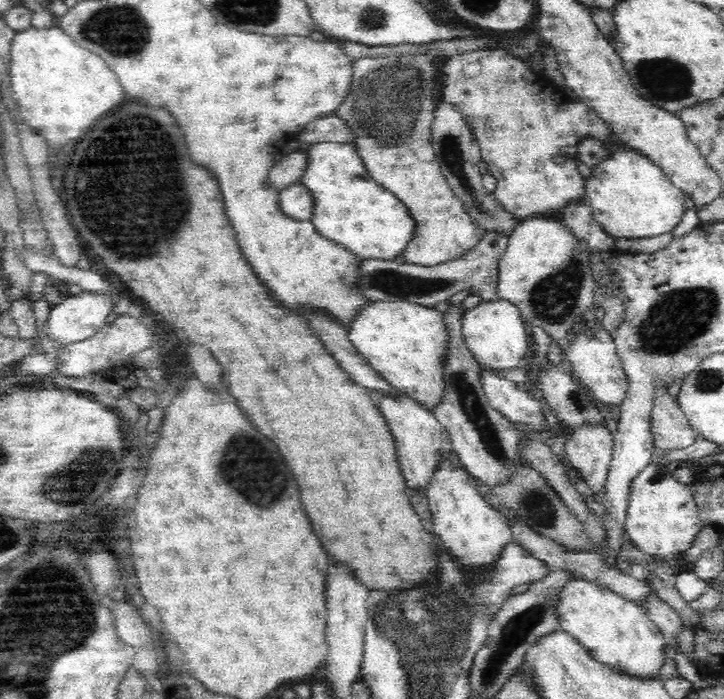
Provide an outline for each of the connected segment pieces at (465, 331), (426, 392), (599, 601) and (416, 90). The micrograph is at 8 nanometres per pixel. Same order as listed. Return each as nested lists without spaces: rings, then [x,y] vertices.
[[[504,299],[482,301],[479,306],[463,314],[461,331],[467,347],[481,365],[498,370],[510,370],[524,365],[529,330],[524,326],[522,315],[514,304]]]
[[[406,300],[373,301],[358,314],[348,331],[358,354],[399,393],[432,412],[442,404],[449,342],[449,329],[442,312]]]
[[[572,578],[560,591],[556,614],[562,630],[574,635],[603,666],[642,680],[659,678],[668,642],[650,620],[644,606],[626,600],[606,587]]]
[[[430,54],[359,59],[353,69],[353,92],[332,113],[347,122],[354,135],[352,143],[357,149],[358,157],[365,162],[373,181],[394,193],[412,213],[413,219],[416,220],[416,232],[402,255],[406,263],[422,267],[435,267],[462,256],[478,244],[479,238],[486,232],[474,223],[474,219],[464,207],[464,202],[456,197],[448,180],[440,172],[440,162],[431,143],[430,130],[437,107],[434,76],[436,61],[440,60],[440,57]]]

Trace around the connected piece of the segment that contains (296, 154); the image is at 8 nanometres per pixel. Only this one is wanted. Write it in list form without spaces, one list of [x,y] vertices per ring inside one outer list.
[[[305,149],[294,151],[276,161],[269,172],[269,184],[282,190],[291,184],[296,184],[309,167],[309,154]]]

